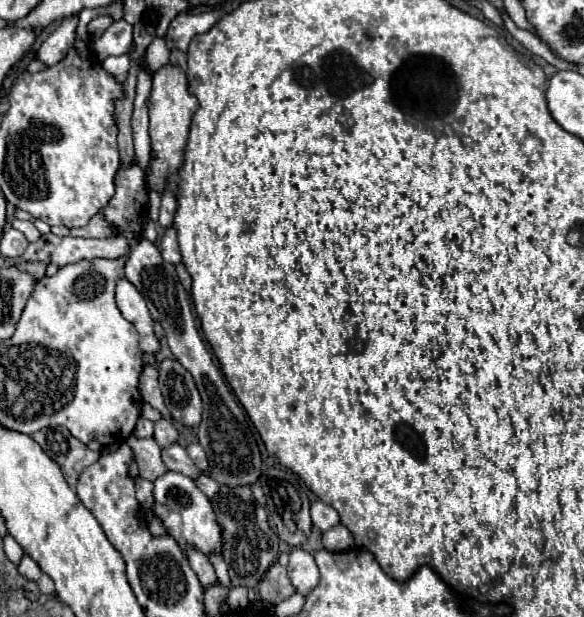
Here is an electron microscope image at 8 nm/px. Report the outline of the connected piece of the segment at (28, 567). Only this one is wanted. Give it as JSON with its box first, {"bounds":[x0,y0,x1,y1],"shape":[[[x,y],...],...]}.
{"bounds":[17,554,41,580],"shape":[[[27,554],[23,556],[23,560],[21,560],[21,564],[17,566],[19,568],[19,572],[21,572],[21,576],[25,576],[25,578],[29,578],[29,580],[39,580],[41,578],[41,568],[37,566],[37,562],[33,560],[33,558],[29,558]]]}

